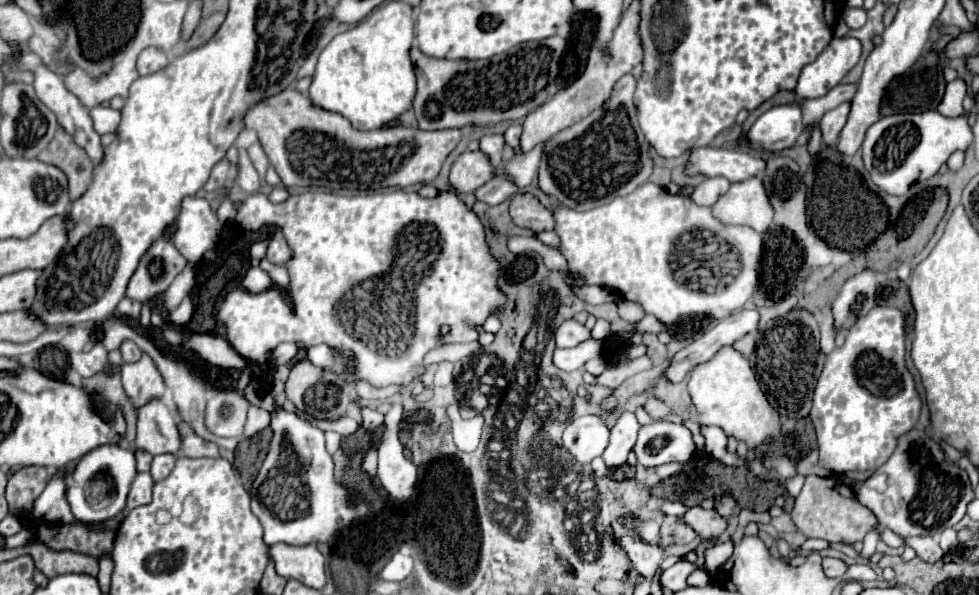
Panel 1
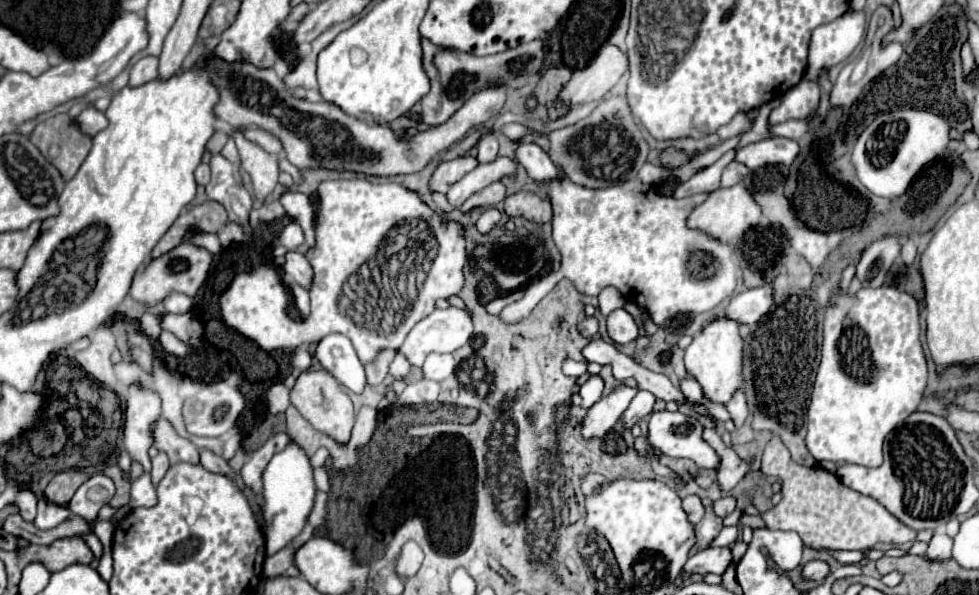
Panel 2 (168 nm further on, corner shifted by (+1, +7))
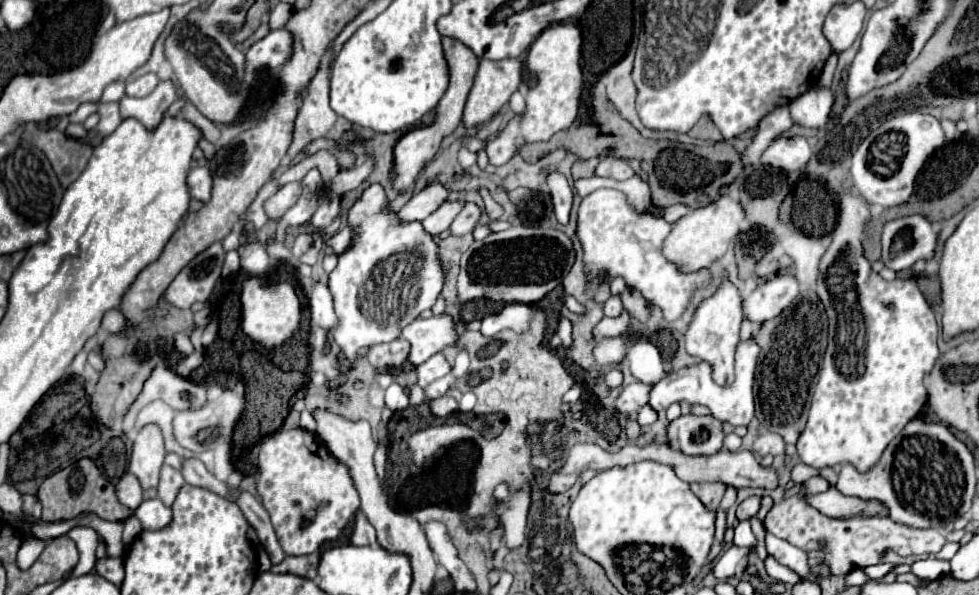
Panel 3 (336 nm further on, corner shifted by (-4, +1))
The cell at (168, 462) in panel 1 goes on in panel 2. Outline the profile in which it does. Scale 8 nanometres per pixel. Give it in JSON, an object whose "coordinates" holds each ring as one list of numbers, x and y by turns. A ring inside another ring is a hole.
{"coordinates":[[159,452,153,460,153,468,151,468,151,478,153,478,153,484,157,484,163,476,165,476,165,472,167,472,167,468,171,466,171,462,169,462,169,458,167,458,167,454,165,452]]}

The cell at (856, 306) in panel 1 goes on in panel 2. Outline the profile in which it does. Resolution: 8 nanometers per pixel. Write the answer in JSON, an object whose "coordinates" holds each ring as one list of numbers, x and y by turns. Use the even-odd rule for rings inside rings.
{"coordinates":[[887,236,883,240,873,242,861,256,857,264,855,276,859,278,863,288,879,288,885,280,887,270,893,260,899,256,899,238]]}

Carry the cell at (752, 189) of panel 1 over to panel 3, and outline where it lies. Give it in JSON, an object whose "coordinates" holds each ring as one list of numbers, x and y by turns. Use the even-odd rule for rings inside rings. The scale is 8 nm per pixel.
{"coordinates":[[722,196,720,202,712,206,690,210,678,222,674,222,670,234,662,244,662,256,678,266,678,272,690,274,700,268,708,268,716,258,724,256,728,248,728,240,732,240,740,232,740,222,744,220,744,210,736,198]]}

